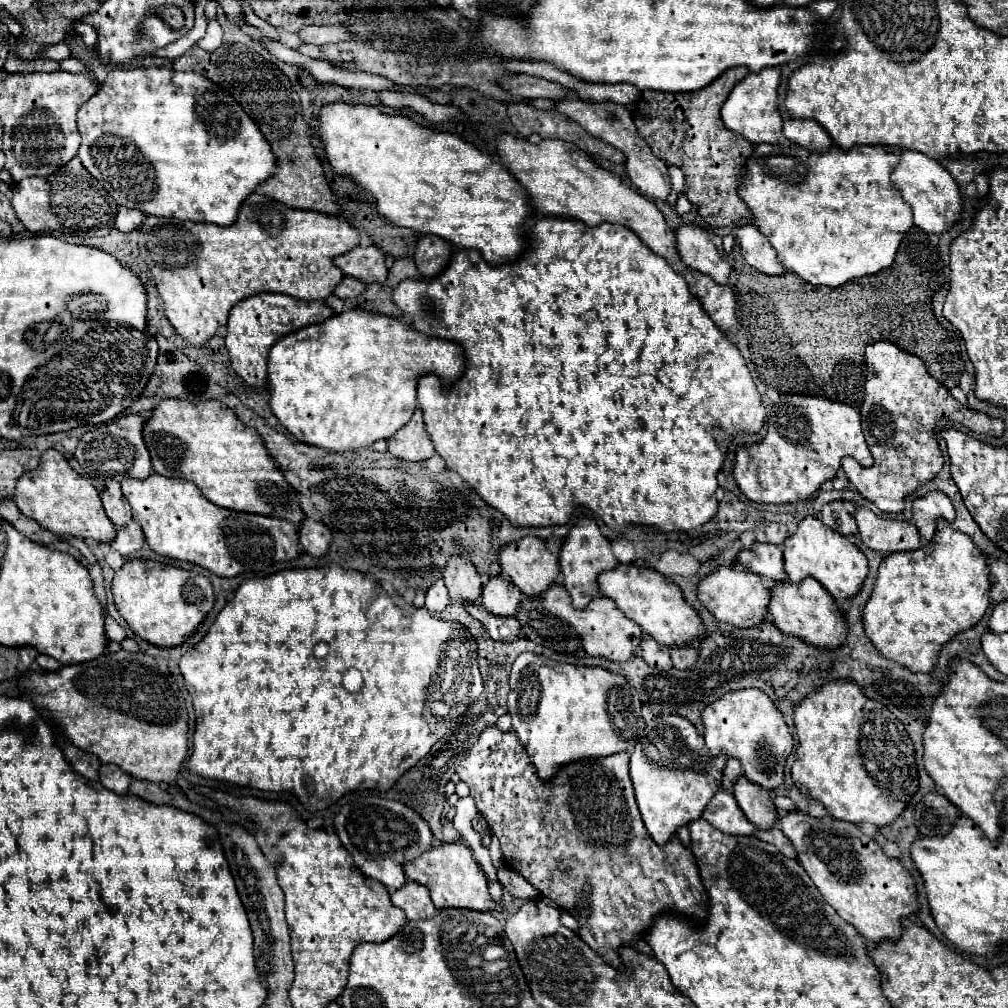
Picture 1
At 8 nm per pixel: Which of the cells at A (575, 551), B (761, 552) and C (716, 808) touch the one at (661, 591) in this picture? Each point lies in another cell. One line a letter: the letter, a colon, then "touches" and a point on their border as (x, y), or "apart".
A: touches (599, 573)
B: apart
C: apart

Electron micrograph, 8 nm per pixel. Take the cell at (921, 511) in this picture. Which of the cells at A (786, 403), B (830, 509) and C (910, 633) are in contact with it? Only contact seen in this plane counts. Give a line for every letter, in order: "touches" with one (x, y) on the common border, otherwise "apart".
A: apart
B: apart
C: touches (935, 527)

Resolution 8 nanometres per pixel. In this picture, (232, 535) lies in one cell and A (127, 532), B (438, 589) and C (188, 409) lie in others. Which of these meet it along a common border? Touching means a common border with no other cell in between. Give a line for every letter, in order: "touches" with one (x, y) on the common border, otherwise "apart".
A: touches (141, 530)
B: apart
C: touches (221, 505)

